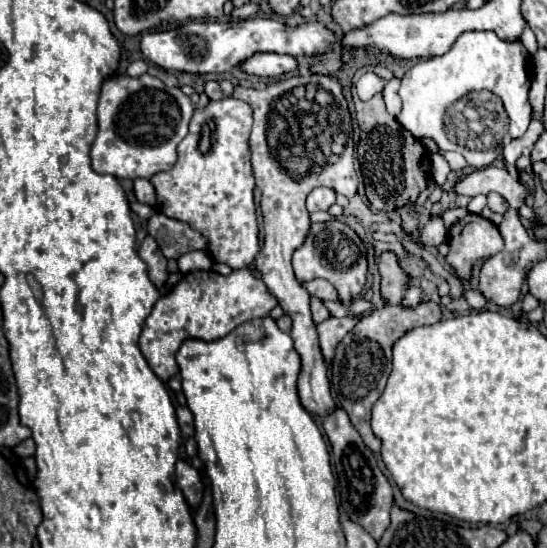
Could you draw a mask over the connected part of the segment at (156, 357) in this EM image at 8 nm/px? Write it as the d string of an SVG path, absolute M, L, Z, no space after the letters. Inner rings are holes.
M237 269L231 275L219 275L215 271L187 273L173 287L171 293L155 303L151 315L145 319L139 341L141 353L155 371L155 375L167 383L179 373L175 353L185 339L221 339L245 321L267 317L269 311L277 305L277 297L267 289L261 279L255 279L249 269Z

